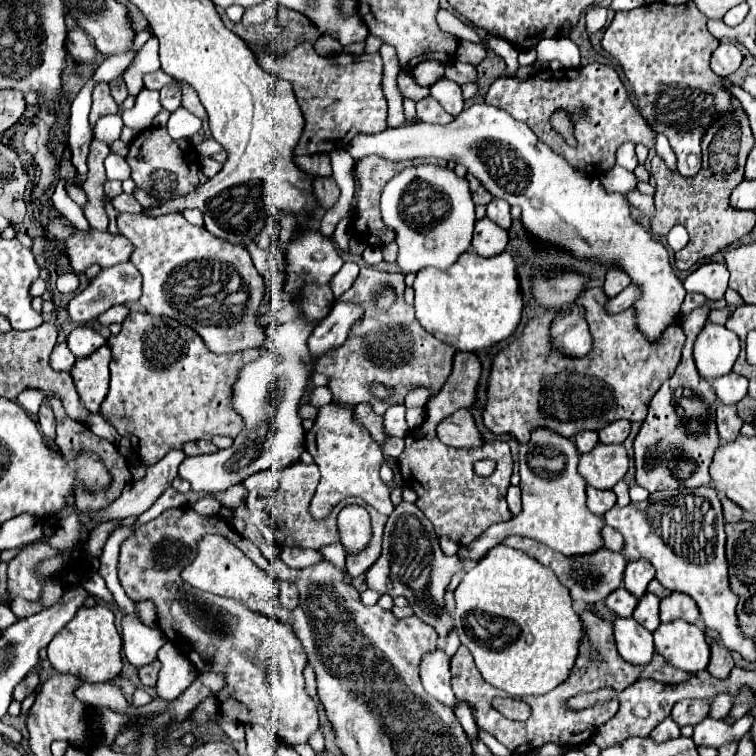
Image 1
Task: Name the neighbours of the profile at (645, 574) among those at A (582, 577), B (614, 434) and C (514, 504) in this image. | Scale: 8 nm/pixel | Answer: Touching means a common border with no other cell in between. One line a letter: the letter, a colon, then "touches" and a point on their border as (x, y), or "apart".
A: touches (623, 573)
B: apart
C: apart

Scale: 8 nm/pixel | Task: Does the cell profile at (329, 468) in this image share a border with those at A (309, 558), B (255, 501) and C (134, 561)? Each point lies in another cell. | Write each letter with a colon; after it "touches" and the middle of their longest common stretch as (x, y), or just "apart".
A: apart
B: touches (313, 496)
C: apart

